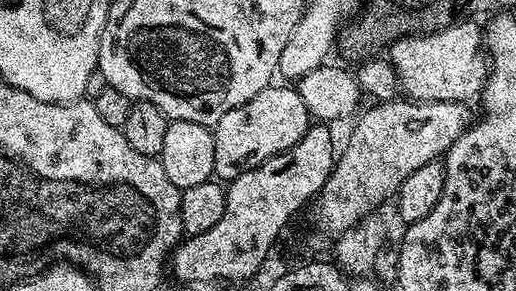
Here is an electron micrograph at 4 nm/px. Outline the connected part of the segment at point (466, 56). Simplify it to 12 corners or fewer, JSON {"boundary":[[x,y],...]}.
{"boundary":[[471,20],[399,38],[389,57],[417,102],[478,99],[489,77]]}

